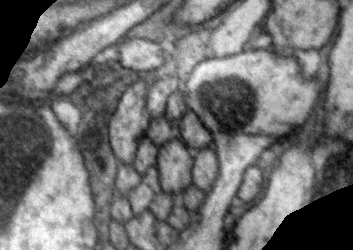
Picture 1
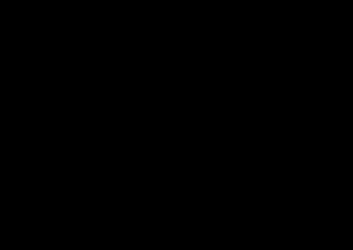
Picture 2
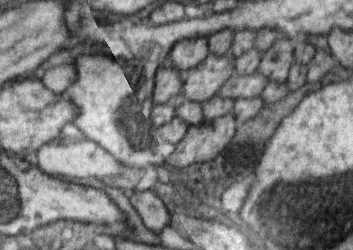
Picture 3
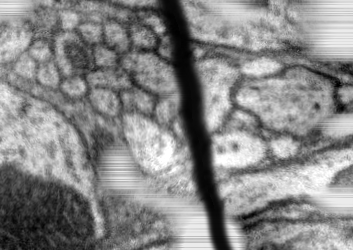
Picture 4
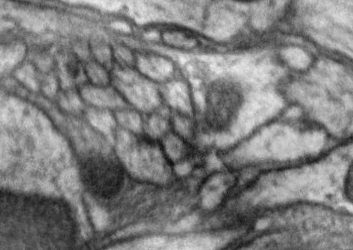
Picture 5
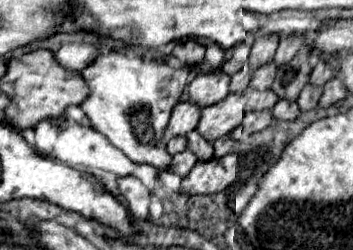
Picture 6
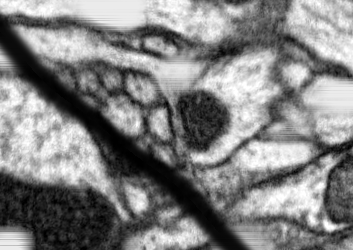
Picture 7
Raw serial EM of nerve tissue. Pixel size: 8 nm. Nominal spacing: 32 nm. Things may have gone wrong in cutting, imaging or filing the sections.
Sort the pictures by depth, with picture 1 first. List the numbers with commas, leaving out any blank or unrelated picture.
1, 7, 3, 5, 6, 4

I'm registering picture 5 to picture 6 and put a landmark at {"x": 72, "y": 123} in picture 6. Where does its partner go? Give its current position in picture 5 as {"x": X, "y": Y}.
{"x": 291, "y": 124}

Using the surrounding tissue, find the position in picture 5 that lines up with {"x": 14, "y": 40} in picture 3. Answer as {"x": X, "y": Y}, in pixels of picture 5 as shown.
{"x": 331, "y": 17}

